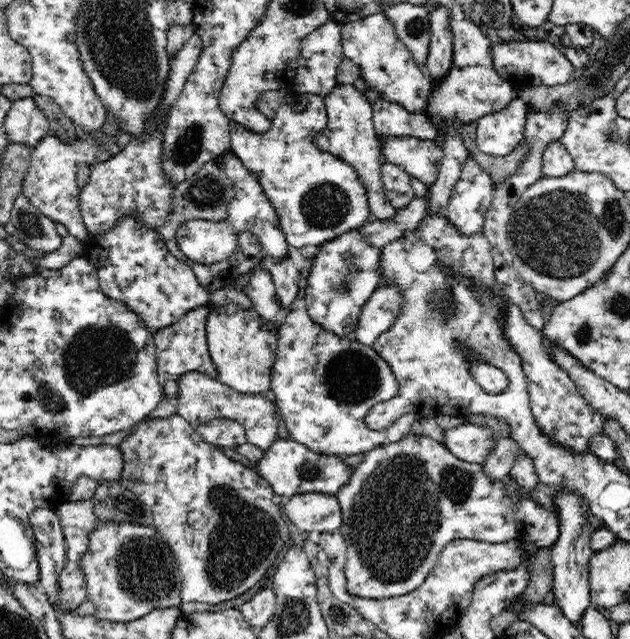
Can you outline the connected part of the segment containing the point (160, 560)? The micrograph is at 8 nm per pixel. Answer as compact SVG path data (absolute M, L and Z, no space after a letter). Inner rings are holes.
M100 520L100 527L93 529L88 535L88 541L88 548L79 565L85 578L86 597L97 608L97 619L106 619L112 623L130 623L134 619L144 618L150 611L181 607L182 575L178 563L170 547L154 527Z

